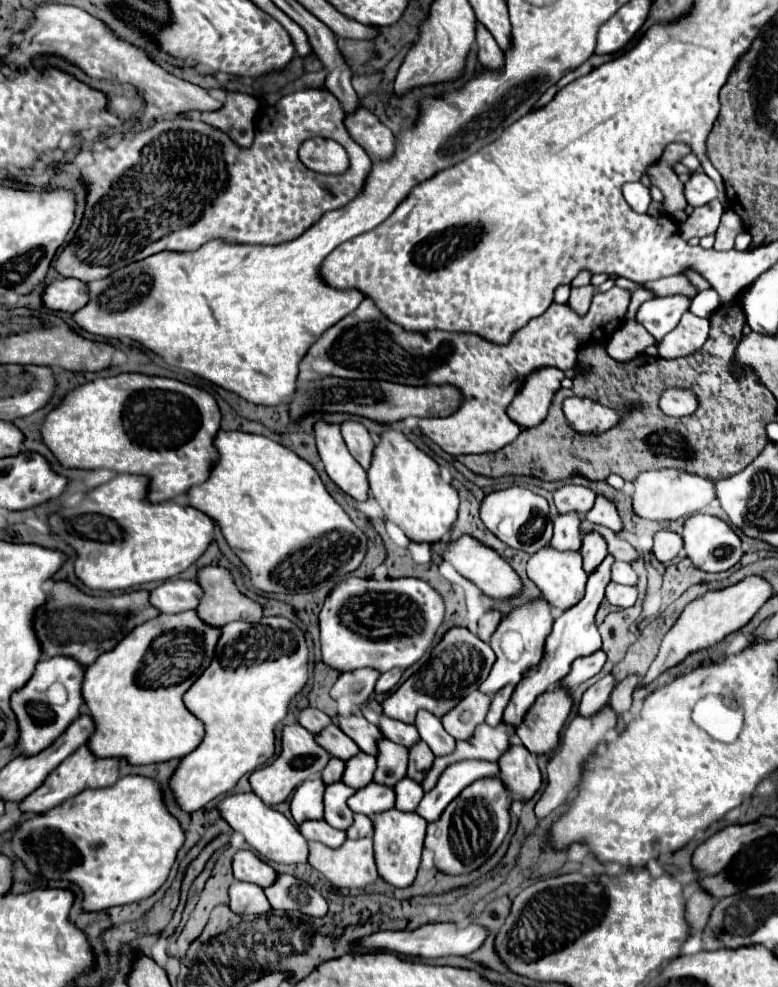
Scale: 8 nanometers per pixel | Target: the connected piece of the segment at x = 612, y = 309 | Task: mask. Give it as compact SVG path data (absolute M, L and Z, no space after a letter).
M592 285L572 288L568 305L553 303L545 315L521 327L505 345L489 343L489 339L481 335L461 331L425 331L425 335L419 331L405 331L397 327L397 323L385 319L373 299L365 299L353 313L343 317L313 343L307 357L299 363L299 379L313 381L315 375L333 375L345 379L381 379L403 385L457 385L465 397L463 407L459 407L453 417L419 421L421 431L451 455L499 451L521 433L521 427L507 417L505 407L523 385L523 379L541 367L557 367L561 371L573 369L579 345L607 341L623 321L631 293L621 287L611 287L605 293L595 292Z

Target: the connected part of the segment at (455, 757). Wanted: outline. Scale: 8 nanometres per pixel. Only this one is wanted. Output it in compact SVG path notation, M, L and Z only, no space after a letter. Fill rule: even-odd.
M487 723L479 725L471 739L457 741L455 753L435 759L431 771L427 773L425 781L421 783L423 791L431 791L437 785L437 779L441 777L441 773L453 763L459 763L459 761L465 761L465 759L499 761L499 757L511 747L513 733L515 731L511 727L507 727L505 723L501 723L499 727L489 727Z

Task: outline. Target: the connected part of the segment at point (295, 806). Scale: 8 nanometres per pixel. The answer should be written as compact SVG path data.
M309 779L299 785L291 799L291 815L297 825L307 819L323 819L323 793L325 783L321 779Z

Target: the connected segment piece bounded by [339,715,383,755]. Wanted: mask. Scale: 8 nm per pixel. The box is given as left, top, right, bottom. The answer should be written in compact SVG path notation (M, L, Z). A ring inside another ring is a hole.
M353 715L349 719L339 717L339 727L359 745L359 749L363 753L377 755L377 741L381 741L383 735L381 735L381 729L375 723L369 723L361 715Z

